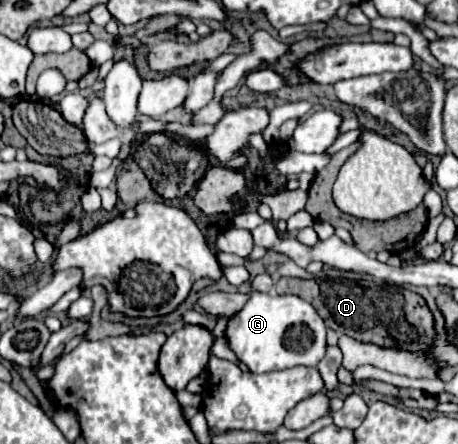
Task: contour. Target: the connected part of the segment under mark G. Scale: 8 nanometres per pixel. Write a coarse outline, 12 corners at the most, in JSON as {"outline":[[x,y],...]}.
{"outline":[[252,293],[228,347],[252,373],[316,367],[326,325],[296,295]]}

